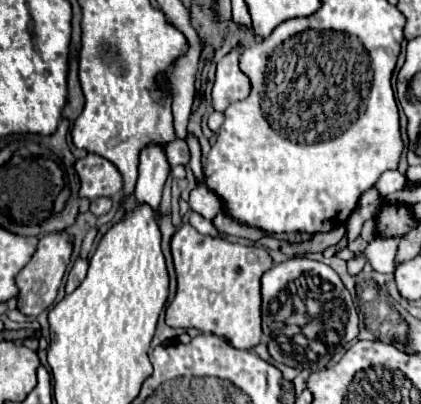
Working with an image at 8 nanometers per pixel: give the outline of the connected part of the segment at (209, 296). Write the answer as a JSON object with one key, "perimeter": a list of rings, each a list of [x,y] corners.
{"perimeter":[[[182,225],[170,239],[176,269],[176,297],[166,309],[170,327],[194,327],[226,337],[236,349],[252,349],[260,343],[260,277],[272,267],[266,249],[208,237],[190,225]]]}

